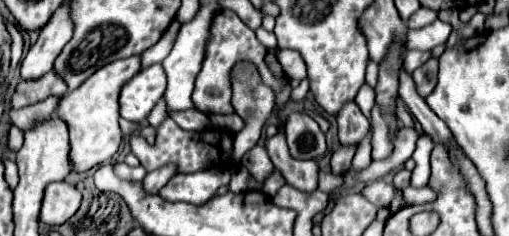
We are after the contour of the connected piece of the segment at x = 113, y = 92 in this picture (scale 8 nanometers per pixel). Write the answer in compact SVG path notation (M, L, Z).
M130 56L122 58L118 62L110 62L102 66L102 70L96 70L82 86L72 90L60 100L58 116L66 120L70 130L70 160L74 162L76 172L86 172L106 160L110 160L120 144L122 144L122 132L118 126L120 120L120 104L118 96L122 86L134 78L142 70L142 58Z

